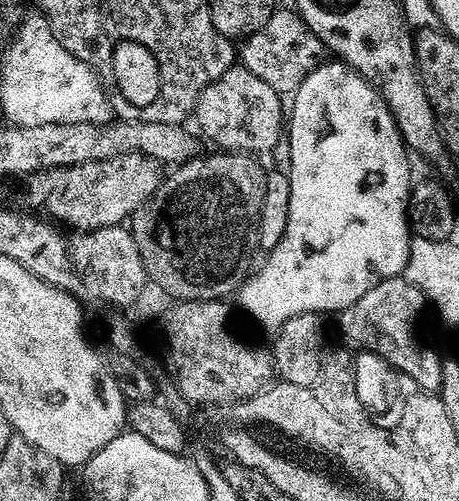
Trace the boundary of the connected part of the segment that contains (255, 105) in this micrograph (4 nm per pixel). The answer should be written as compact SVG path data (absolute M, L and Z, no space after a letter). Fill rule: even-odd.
M233 64L196 95L194 118L208 134L249 134L254 145L270 146L280 134L280 102L281 95L266 80Z

